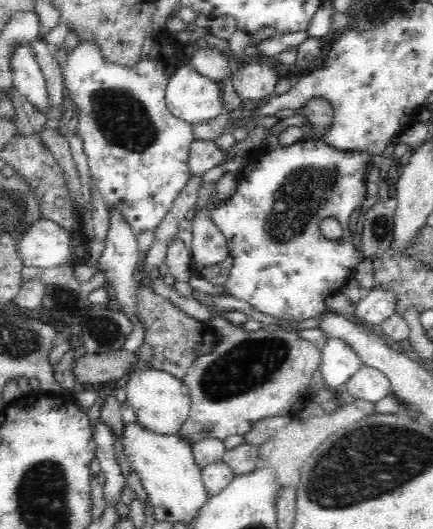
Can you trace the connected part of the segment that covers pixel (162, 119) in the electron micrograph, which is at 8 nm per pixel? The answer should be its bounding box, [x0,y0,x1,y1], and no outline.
[48,33,194,234]

